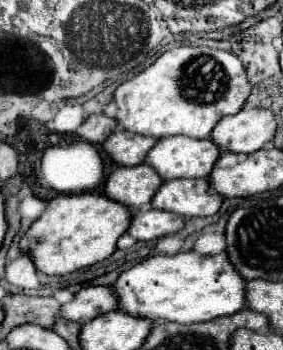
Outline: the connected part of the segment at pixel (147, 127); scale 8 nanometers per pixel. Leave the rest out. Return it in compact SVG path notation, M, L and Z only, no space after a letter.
M178 47L162 53L154 65L116 89L116 121L126 131L158 139L170 135L206 139L222 117L244 107L250 91L252 85L236 55L210 47Z

